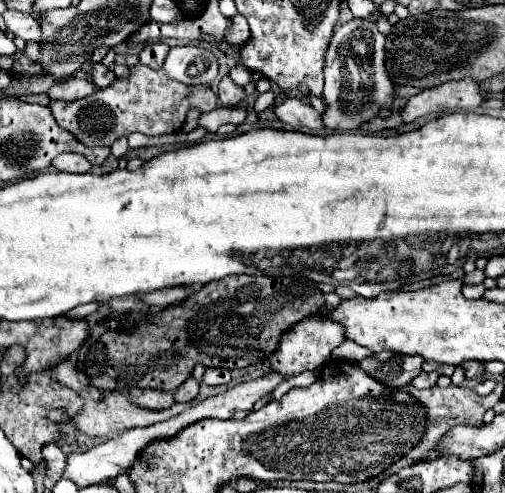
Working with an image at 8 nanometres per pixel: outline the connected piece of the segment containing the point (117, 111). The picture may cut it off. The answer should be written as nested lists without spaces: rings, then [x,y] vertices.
[[[135,65],[129,69],[127,79],[117,79],[111,87],[99,89],[83,99],[77,101],[55,101],[51,99],[49,109],[55,117],[55,121],[73,133],[83,145],[111,145],[119,137],[127,137],[129,133],[143,133],[143,135],[165,135],[165,133],[177,133],[181,131],[181,125],[185,121],[187,109],[197,107],[201,111],[213,111],[217,107],[217,95],[211,91],[211,87],[187,87],[185,83],[179,83],[163,69],[155,71],[147,65]]]

